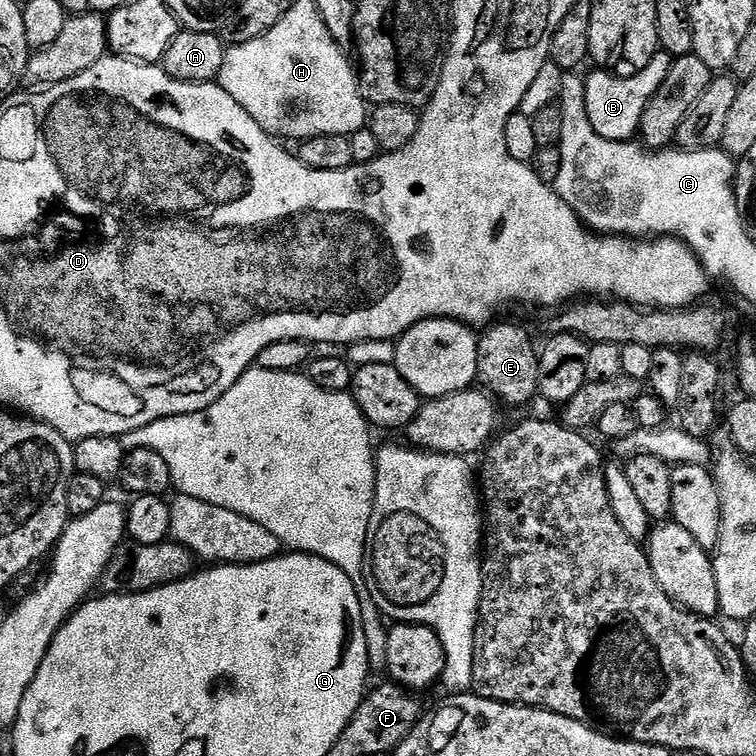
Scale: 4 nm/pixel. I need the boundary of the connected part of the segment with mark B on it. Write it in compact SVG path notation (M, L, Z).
M658 50L651 62L632 76L617 76L607 70L592 70L592 73L587 73L584 82L586 114L590 118L590 126L594 126L598 135L607 140L631 141L639 133L640 123L646 114L646 108L650 106L654 94L658 94L658 90L662 90L662 82L666 82L666 76L670 74L673 59L674 57L668 52Z

